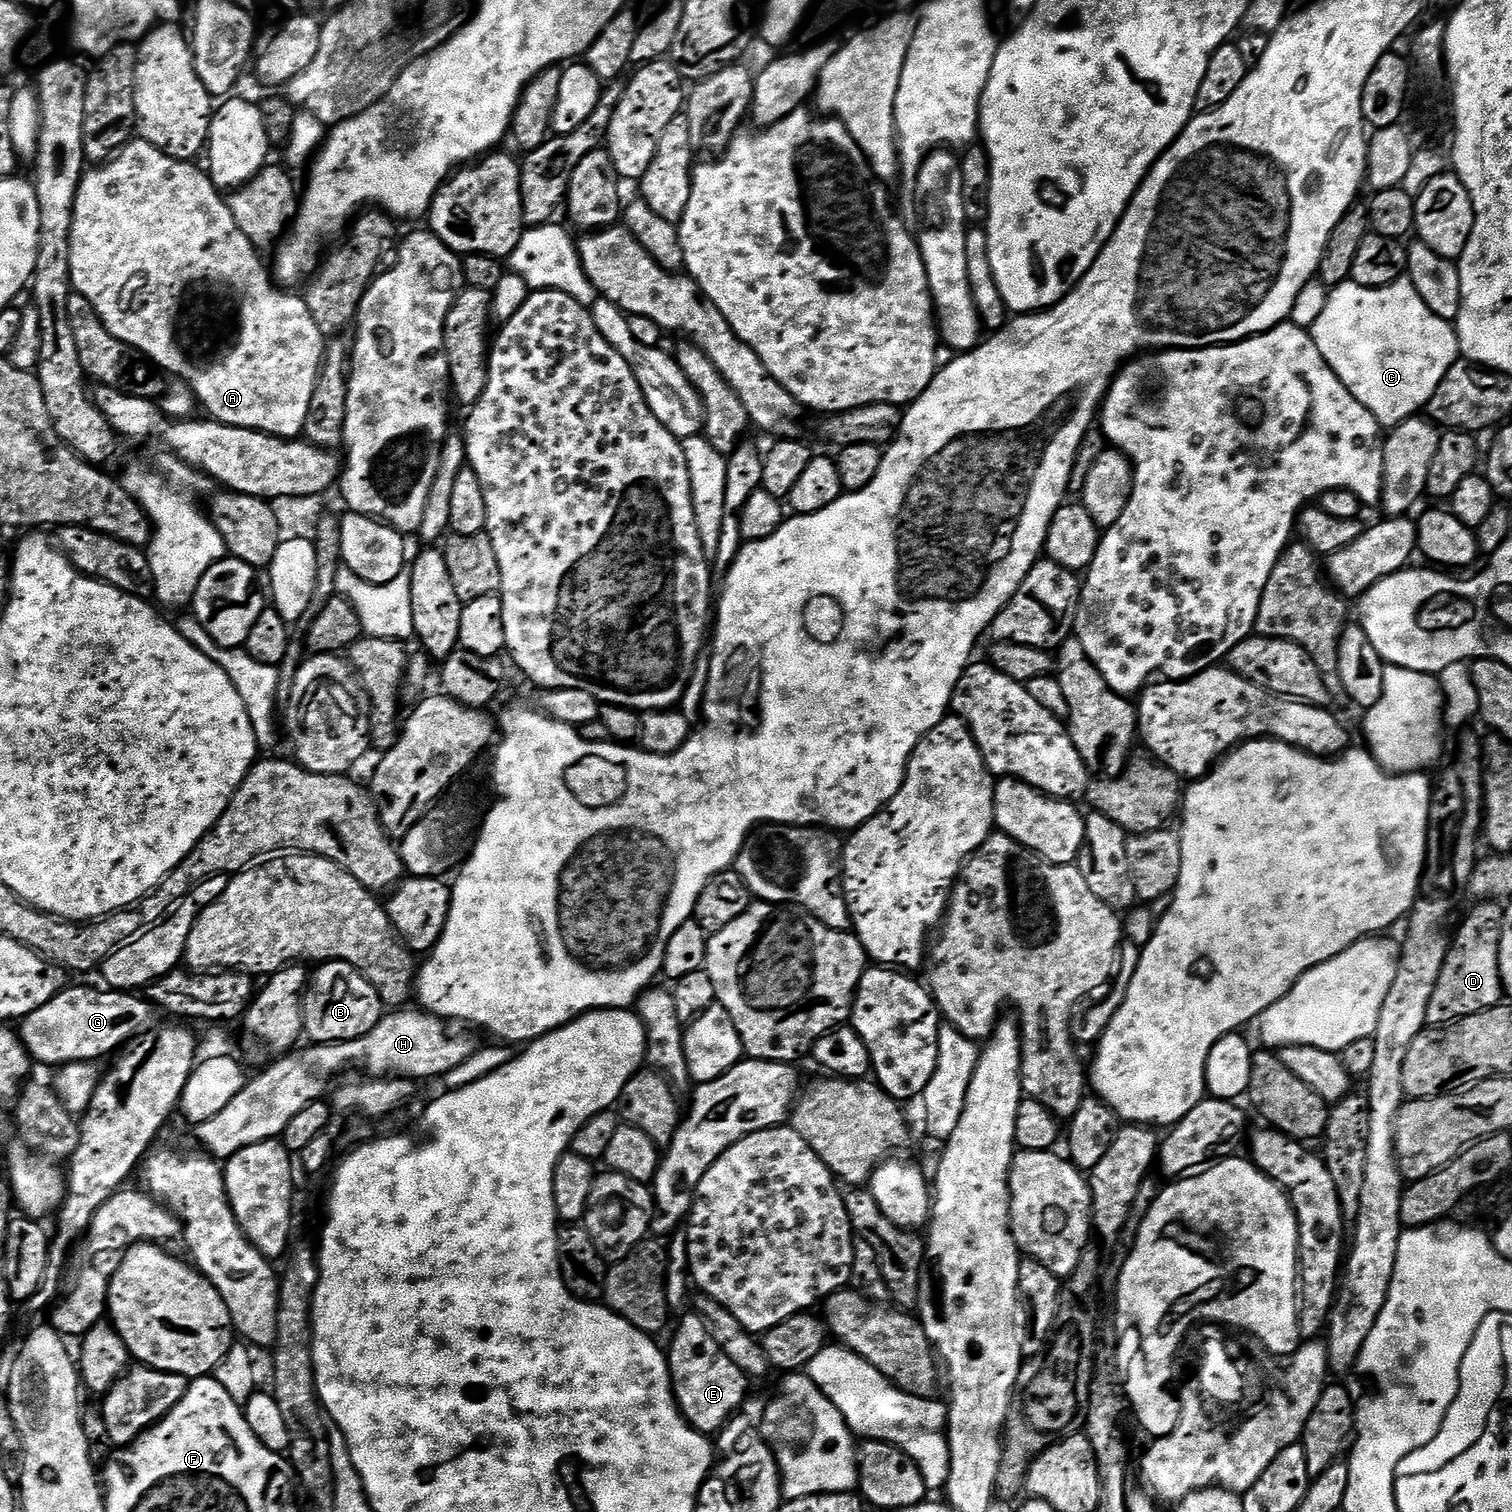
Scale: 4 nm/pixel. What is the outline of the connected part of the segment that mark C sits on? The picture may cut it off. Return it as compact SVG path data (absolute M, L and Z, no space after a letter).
M1406 278L1381 288L1339 284L1329 291L1326 306L1310 331L1330 370L1384 430L1413 419L1419 408L1427 409L1446 370L1461 359L1455 327L1435 316Z

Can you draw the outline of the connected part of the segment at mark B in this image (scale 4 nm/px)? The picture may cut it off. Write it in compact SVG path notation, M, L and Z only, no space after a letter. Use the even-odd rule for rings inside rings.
M341 960L327 961L317 968L320 969L311 973L302 997L303 1035L307 1039L309 1036L312 1044L337 1044L370 1034L386 1012L386 1005L381 1002L374 986L370 986L370 982L366 982L364 975L354 970L354 966Z

